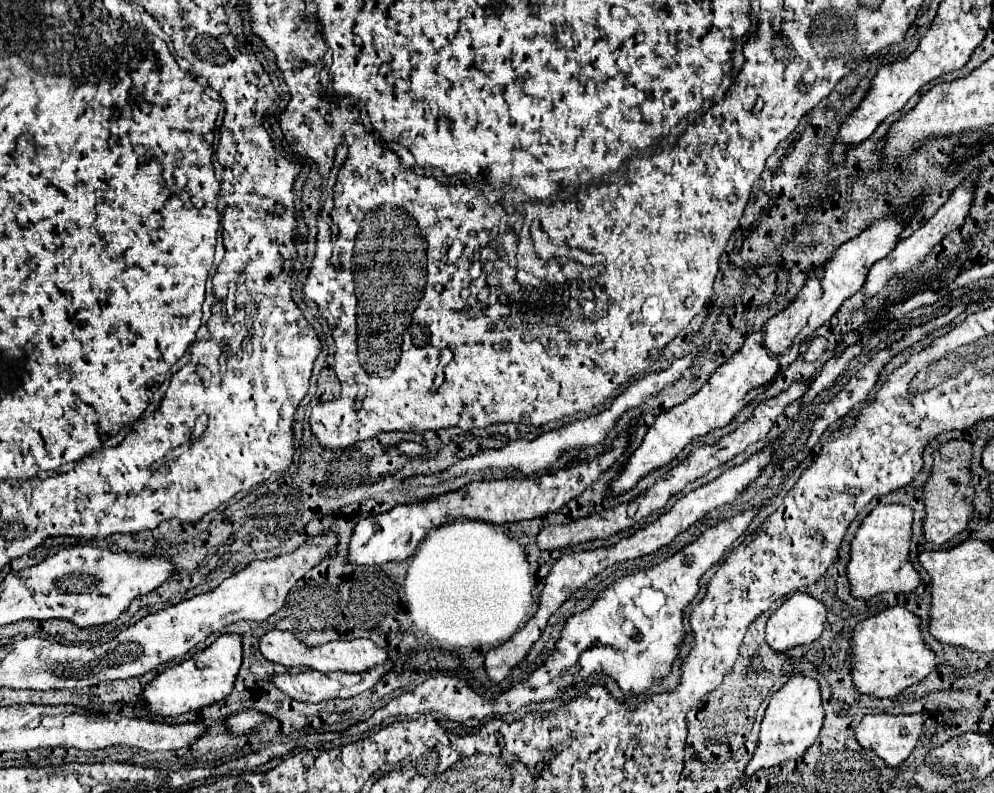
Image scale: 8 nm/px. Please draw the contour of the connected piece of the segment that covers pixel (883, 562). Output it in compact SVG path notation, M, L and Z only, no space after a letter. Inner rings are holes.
M880 505L868 517L864 517L852 545L848 579L852 583L852 595L872 597L882 591L912 593L922 585L920 573L910 563L914 511L908 505Z

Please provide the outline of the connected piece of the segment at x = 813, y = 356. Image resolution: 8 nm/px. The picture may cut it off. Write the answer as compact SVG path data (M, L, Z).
M816 337L810 341L810 347L806 351L806 361L818 361L826 351L828 351L828 339Z

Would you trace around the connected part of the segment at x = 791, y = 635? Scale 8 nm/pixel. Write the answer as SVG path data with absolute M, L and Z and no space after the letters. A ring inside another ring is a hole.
M794 593L768 619L766 641L778 653L812 643L826 629L826 615L826 605L820 599Z

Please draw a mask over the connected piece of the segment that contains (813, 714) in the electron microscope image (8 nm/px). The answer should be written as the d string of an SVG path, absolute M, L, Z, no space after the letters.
M790 677L788 683L772 697L766 709L758 747L754 751L754 757L746 765L744 773L750 777L762 767L774 767L786 759L802 757L804 751L816 741L822 723L824 723L824 707L822 707L818 681L810 677Z

